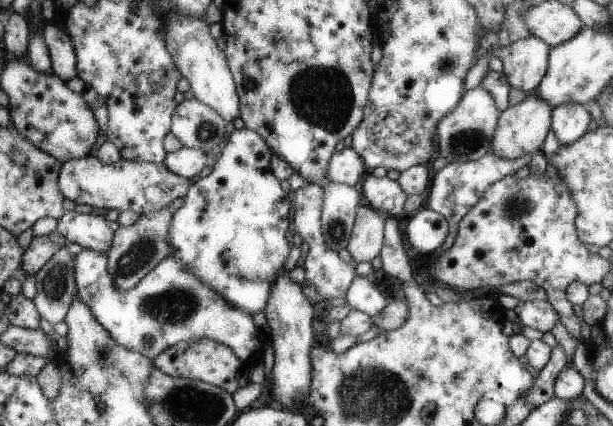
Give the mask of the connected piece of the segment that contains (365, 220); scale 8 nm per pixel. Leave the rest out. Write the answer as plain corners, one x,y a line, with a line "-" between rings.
366,202
360,204
359,216
356,216
354,235
347,250
358,264
371,262
380,255
383,246
385,218

